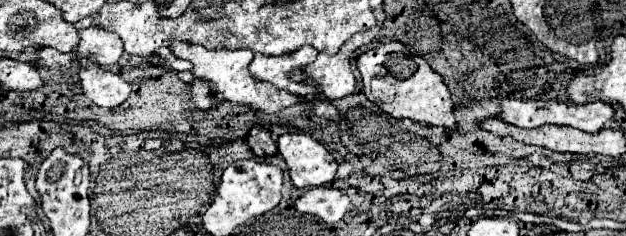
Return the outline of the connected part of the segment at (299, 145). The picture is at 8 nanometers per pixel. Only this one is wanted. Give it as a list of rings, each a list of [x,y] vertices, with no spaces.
[[[302,132],[282,134],[276,140],[276,146],[296,188],[314,188],[334,180],[338,164],[332,154],[312,136]]]

